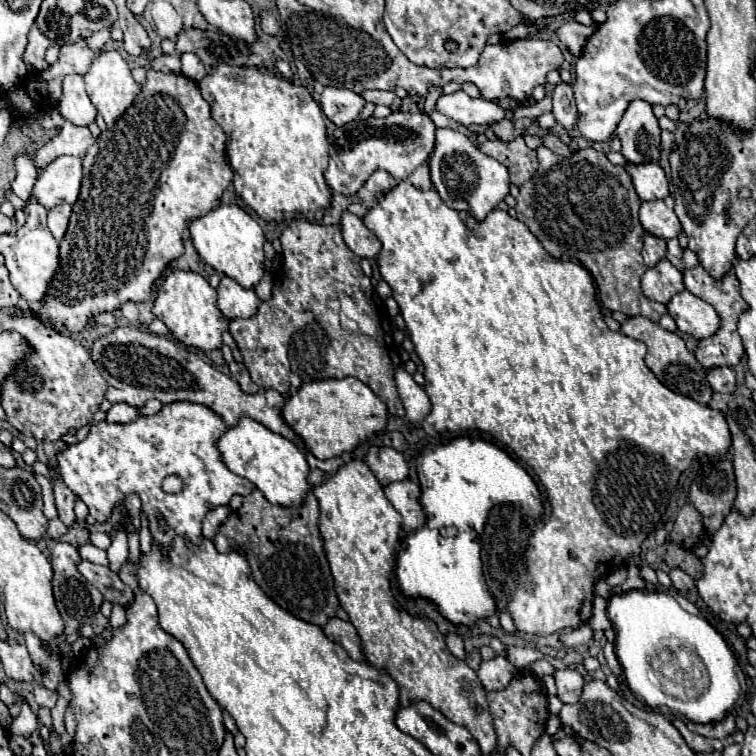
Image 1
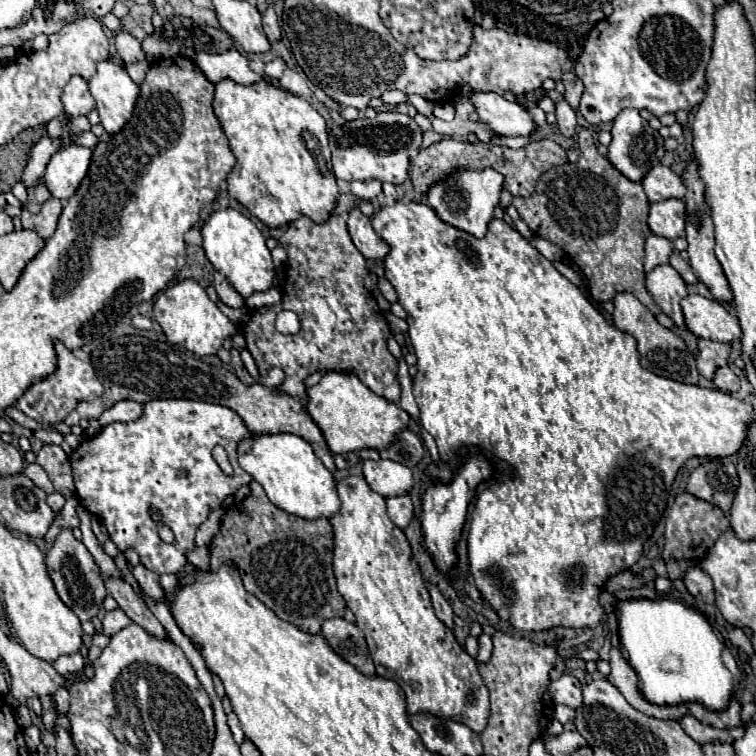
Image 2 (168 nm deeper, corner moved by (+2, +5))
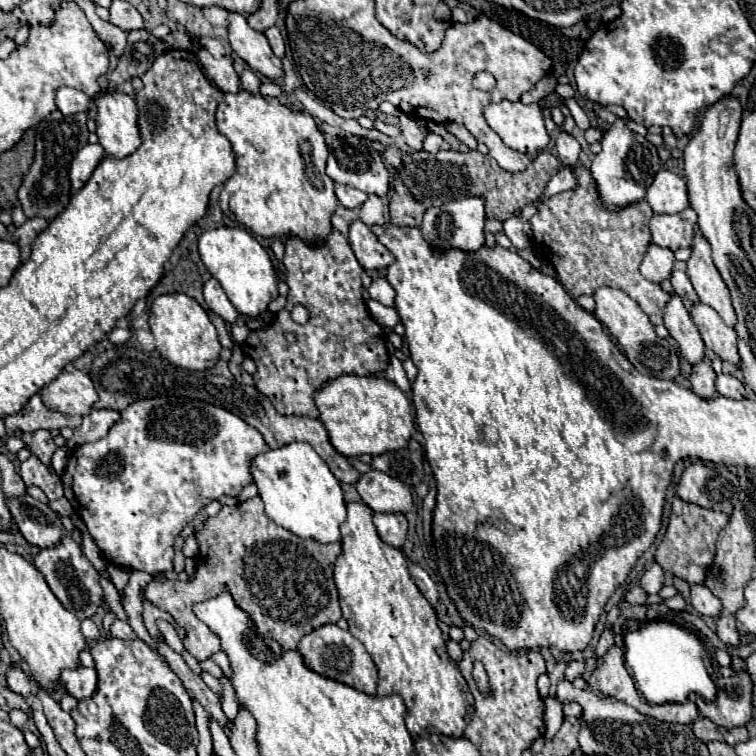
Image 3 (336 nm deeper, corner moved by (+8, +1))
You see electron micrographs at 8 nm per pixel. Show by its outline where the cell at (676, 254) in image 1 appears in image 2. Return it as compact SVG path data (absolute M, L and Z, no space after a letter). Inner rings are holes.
M674 251L672 255L670 255L670 265L682 275L682 279L688 283L688 285L692 285L692 283L696 283L698 279L696 279L696 275L692 273L692 267L688 265L688 261L684 261L682 257L680 257L680 253L678 251Z

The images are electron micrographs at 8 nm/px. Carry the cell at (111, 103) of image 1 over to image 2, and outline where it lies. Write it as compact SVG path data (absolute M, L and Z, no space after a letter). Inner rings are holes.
M110 59L96 65L96 75L88 81L106 133L118 133L132 117L140 87L128 77L126 69Z

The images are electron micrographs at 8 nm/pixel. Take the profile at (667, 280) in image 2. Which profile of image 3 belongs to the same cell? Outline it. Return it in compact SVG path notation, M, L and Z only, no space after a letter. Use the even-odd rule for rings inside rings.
M672 293L670 301L664 309L664 325L670 331L670 335L678 341L680 351L688 363L696 365L704 359L704 355L706 355L704 341L702 341L696 325L692 323L682 299L676 293Z

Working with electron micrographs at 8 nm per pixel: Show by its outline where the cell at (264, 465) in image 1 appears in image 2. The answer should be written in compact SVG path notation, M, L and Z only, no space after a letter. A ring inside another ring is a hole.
M250 435L238 445L238 463L264 487L268 499L286 513L304 519L318 519L330 517L340 509L340 499L336 495L336 483L332 473L320 463L312 447L298 435Z

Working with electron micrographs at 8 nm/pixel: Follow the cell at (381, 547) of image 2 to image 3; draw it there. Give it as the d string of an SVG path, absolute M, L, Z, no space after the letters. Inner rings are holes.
M348 503L346 523L342 531L342 555L334 567L334 581L340 595L342 615L350 625L350 633L366 647L378 669L378 695L386 697L392 693L402 695L408 707L406 727L412 737L422 737L428 733L440 733L448 737L462 737L462 731L474 717L474 699L468 693L466 681L456 665L446 653L446 641L438 627L436 613L432 605L418 591L416 583L408 573L408 561L400 549L386 545L372 523L372 511L364 503Z

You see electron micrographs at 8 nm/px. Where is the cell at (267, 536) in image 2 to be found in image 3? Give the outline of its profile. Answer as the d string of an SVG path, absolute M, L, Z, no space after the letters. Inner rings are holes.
M260 497L246 499L246 501L242 501L242 503L234 505L234 507L226 507L226 505L222 505L222 509L218 511L218 515L216 515L216 517L208 517L208 519L204 521L204 527L202 527L200 531L196 531L194 535L196 535L198 545L200 545L198 555L196 555L196 575L194 575L190 581L186 581L186 583L182 583L182 581L178 581L178 579L176 579L176 581L170 581L170 579L164 579L164 581L152 579L152 581L148 583L148 587L144 589L144 597L146 597L154 607L158 607L158 609L162 609L162 611L168 611L168 613L172 615L172 619L176 621L176 625L184 629L184 637L182 637L184 647L186 647L186 649L188 649L188 651L190 651L198 661L206 661L206 659L210 659L210 657L212 657L212 653L220 651L222 647L220 647L220 639L218 639L218 635L210 633L210 629L208 629L202 621L198 621L198 617L194 615L192 607L194 607L196 603L202 603L202 601L206 601L206 599L212 599L214 595L220 595L220 593L224 593L224 591L228 591L228 593L232 595L234 603L236 603L242 611L246 611L246 613L250 615L252 625L254 625L254 635L250 635L250 637L248 637L248 647L250 647L250 653L252 653L254 657L262 659L262 661L272 661L272 657L276 657L276 655L280 655L280 653L286 653L286 651L296 649L296 647L298 647L298 641L300 641L306 633L310 633L310 631L314 631L314 629L318 629L318 627L322 627L322 625L326 625L326 623L336 623L336 621L342 617L342 611L340 611L340 605L338 605L338 591L336 591L334 575L332 575L332 571L334 571L334 563L336 563L338 555L342 553L342 545L340 545L340 543L322 545L322 543L318 543L318 541L314 541L314 539L300 539L300 537L292 535L290 531L286 531L286 529L278 527L278 525L276 525L268 515L266 515L266 511L264 511L264 503L262 503L262 499L260 499ZM258 635L260 635L260 637L266 637L266 639L276 641L276 643L282 647L282 649L280 649L280 653L272 653L270 649L258 649Z

